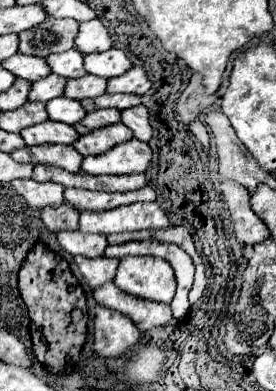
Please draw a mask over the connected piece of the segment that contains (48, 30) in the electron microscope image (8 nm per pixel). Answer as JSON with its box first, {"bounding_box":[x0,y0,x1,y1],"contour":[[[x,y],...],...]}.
{"bounding_box":[20,18,78,56],"contour":[[[48,18],[36,28],[30,28],[26,32],[20,32],[20,52],[30,54],[30,56],[50,56],[54,52],[66,52],[74,46],[74,36],[78,34],[78,22],[76,20],[58,20],[58,18]]]}

